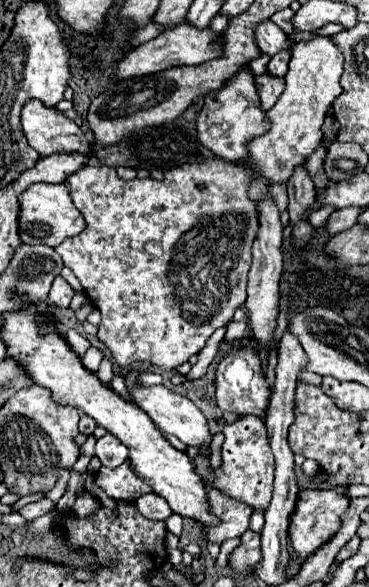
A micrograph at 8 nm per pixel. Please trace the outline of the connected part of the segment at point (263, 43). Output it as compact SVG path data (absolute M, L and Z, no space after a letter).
M270 19L256 25L254 37L256 37L256 43L258 43L260 51L268 53L268 55L274 55L274 53L278 53L282 49L292 47L292 43L288 41L286 33L278 25L274 25L274 21L270 21Z

